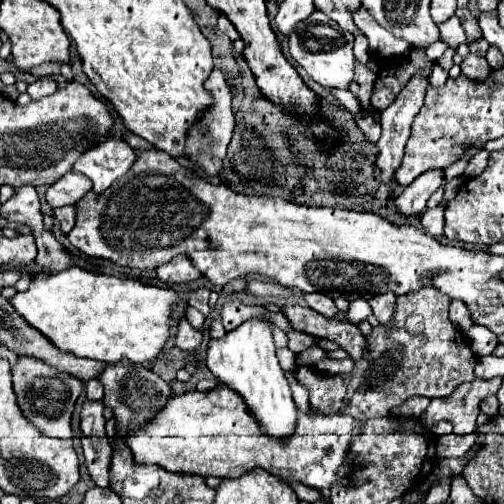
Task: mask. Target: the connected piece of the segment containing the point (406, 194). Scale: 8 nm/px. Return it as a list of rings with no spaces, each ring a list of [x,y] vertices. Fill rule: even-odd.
[[[427,171],[425,175],[419,175],[409,187],[405,187],[399,197],[395,199],[395,207],[405,217],[417,217],[425,211],[425,203],[431,197],[431,193],[437,191],[437,187],[443,181],[443,171]]]

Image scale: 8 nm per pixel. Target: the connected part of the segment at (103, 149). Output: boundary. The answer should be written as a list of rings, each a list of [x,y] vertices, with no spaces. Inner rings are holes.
[[[109,135],[105,143],[91,147],[73,163],[73,169],[93,181],[93,191],[101,193],[113,185],[115,179],[125,175],[135,161],[135,151],[123,141]]]

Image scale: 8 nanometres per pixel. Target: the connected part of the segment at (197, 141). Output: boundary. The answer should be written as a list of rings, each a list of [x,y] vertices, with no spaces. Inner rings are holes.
[[[219,69],[211,71],[211,75],[209,75],[209,79],[205,83],[205,89],[213,95],[215,103],[205,113],[205,117],[199,123],[199,127],[189,133],[187,155],[189,155],[189,161],[195,163],[197,167],[201,167],[207,175],[219,175],[221,169],[223,169],[223,157],[227,153],[227,145],[231,141],[233,127],[235,127],[235,117],[233,117],[233,111],[231,111],[231,89],[229,89],[229,85],[227,85],[227,81],[225,81],[225,77],[223,77],[223,73]],[[201,127],[209,127],[211,131],[207,135],[203,135]]]

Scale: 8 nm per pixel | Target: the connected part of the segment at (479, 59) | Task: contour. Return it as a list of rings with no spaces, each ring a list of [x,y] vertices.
[[[469,53],[462,61],[460,67],[462,74],[474,81],[483,81],[492,71],[486,58],[474,53]]]

